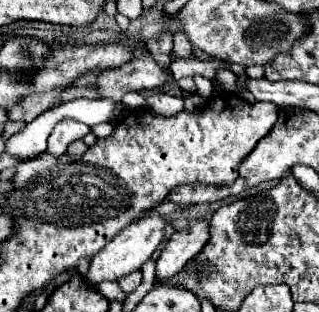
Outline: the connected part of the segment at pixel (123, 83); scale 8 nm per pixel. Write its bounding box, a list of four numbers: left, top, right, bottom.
[97,51,169,101]

